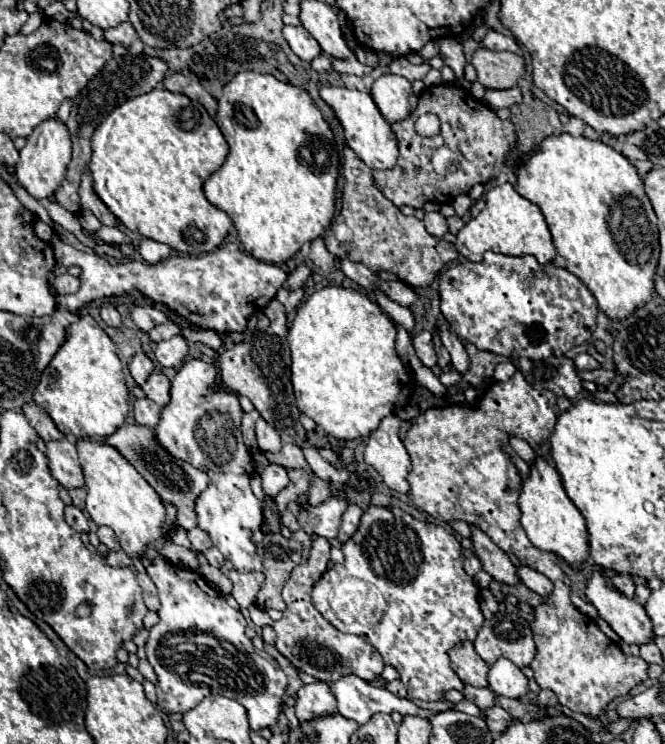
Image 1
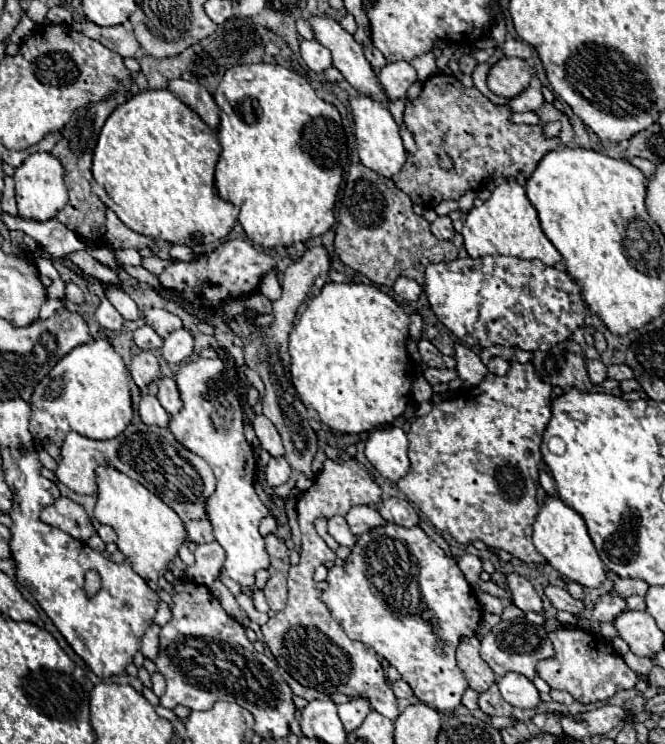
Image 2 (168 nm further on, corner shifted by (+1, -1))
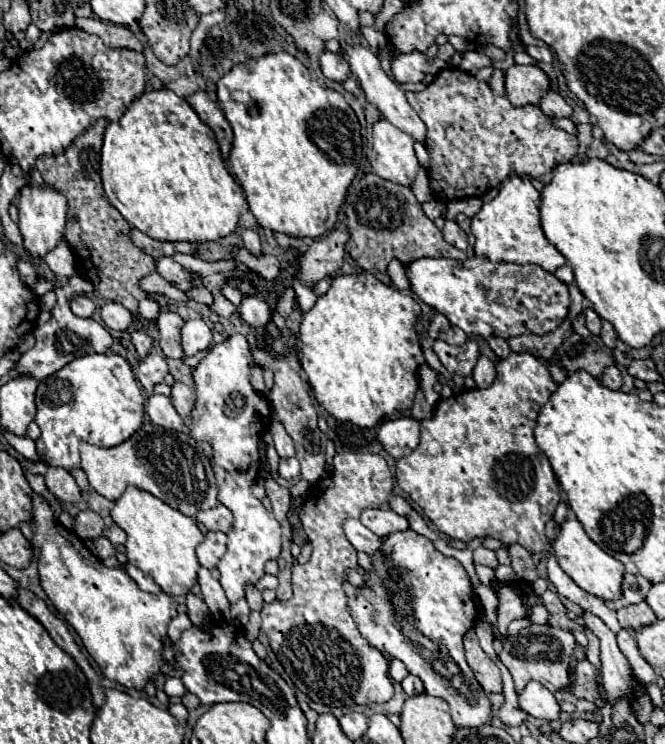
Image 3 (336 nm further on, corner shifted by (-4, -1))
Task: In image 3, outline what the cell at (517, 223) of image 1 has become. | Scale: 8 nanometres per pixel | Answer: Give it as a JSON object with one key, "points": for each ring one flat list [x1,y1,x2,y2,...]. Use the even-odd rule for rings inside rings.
{"points":[[510,175,500,193,482,205,482,209,472,217,472,233,476,237,474,251,478,257,488,261,506,261,518,265,538,265,544,271,554,273,558,267,566,263,564,255,546,239,540,225,540,191,532,185,530,177]]}

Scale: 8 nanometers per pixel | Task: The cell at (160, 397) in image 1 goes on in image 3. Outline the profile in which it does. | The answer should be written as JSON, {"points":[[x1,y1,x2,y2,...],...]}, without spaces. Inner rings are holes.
{"points":[[174,383,172,385,172,395,170,395,172,403,174,403,174,409,178,411,178,415,182,419,188,419,192,409,194,409,194,391,192,387,184,385,184,383]]}

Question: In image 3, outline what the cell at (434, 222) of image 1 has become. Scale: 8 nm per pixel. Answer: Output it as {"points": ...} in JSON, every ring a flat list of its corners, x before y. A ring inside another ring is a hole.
{"points":[[446,219,446,225,444,225,442,233,444,233,444,241,446,241,446,243,454,245,454,247,460,249,460,251,466,251,466,247,468,247,468,237,466,237,466,233,456,225,456,221,448,221,448,219]]}

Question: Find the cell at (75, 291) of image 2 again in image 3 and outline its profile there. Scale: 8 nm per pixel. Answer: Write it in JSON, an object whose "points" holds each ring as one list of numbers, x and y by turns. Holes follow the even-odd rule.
{"points":[[84,295,72,299,70,307,72,307,72,313,74,313,76,317,92,317,92,313,94,313,94,309,96,309,94,303,92,303,88,297,84,297]]}

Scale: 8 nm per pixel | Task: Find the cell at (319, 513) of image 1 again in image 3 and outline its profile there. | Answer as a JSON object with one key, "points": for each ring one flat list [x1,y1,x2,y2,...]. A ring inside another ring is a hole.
{"points":[[348,519,344,523,344,533,348,541,356,547,356,551,364,551,366,555,376,555,380,551,380,539,376,533,372,533,368,527,364,527,358,519]]}

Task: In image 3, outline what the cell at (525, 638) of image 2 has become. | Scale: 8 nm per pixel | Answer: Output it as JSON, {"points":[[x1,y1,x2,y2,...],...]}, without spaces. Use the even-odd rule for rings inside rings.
{"points":[[532,625,530,629,524,629,518,635,508,637,504,641,500,661,512,673,516,691,522,691,526,683,532,679,540,681,550,691,562,691,568,687,568,665,570,665,570,657,574,649,576,649,576,639,572,633,556,629,556,627]]}

